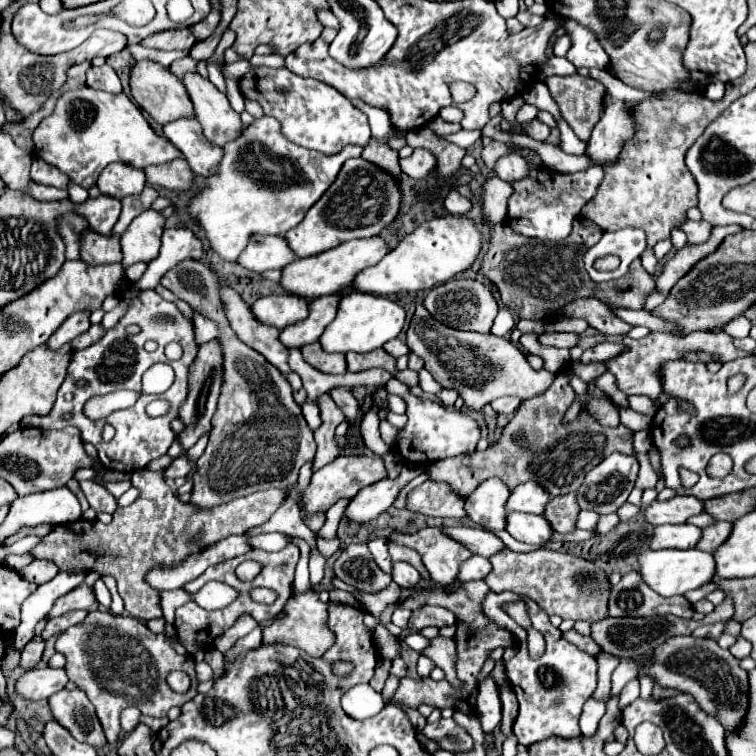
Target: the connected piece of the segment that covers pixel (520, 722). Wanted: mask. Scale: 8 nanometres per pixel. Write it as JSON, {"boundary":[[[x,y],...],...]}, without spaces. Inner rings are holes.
{"boundary":[[[489,592],[483,600],[483,614],[497,626],[509,630],[517,642],[517,654],[505,662],[505,674],[509,682],[513,684],[513,692],[519,700],[519,716],[517,716],[517,728],[513,728],[513,734],[517,736],[519,744],[531,746],[539,740],[545,740],[549,736],[561,736],[571,738],[579,736],[579,714],[585,704],[585,700],[595,692],[597,688],[597,662],[595,658],[587,656],[587,652],[581,652],[579,648],[571,646],[559,628],[553,628],[549,622],[549,614],[543,612],[543,608],[535,600],[527,600],[529,606],[529,618],[531,626],[539,630],[547,642],[545,654],[539,660],[531,660],[525,646],[525,628],[515,624],[509,614],[501,610],[503,602],[511,600],[523,600],[523,596],[515,596],[515,592],[503,592],[495,594]]]}

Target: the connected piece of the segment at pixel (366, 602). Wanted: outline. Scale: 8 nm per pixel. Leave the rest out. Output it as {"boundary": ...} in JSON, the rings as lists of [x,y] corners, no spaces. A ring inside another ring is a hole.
{"boundary":[[[395,583],[391,584],[376,594],[353,594],[358,603],[363,606],[367,612],[377,619],[380,619],[381,612],[390,604],[394,604],[398,601],[401,594],[401,588]]]}

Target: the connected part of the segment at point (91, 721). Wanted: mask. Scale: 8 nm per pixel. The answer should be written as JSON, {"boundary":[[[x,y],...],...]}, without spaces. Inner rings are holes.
{"boundary":[[[59,690],[49,698],[53,718],[75,736],[75,740],[101,748],[107,744],[95,708],[83,690]]]}

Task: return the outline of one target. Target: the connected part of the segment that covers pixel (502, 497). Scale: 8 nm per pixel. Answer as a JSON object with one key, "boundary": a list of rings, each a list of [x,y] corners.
{"boundary":[[[487,478],[465,500],[465,512],[477,526],[503,530],[503,516],[507,514],[505,502],[509,494],[511,490],[499,478]]]}

